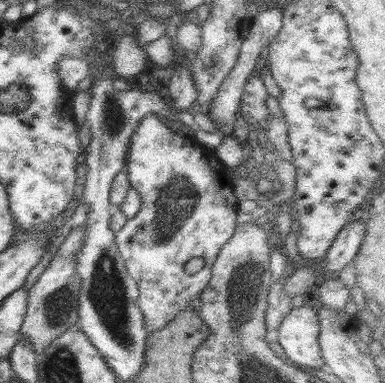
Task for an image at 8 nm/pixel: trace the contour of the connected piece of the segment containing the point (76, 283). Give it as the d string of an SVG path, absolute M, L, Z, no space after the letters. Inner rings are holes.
M85 223L71 228L70 233L53 255L53 259L49 261L49 265L39 275L35 285L27 291L27 310L19 331L19 341L25 339L27 343L31 343L37 357L65 331L77 330L81 278L75 266L84 244L84 231L86 231Z

